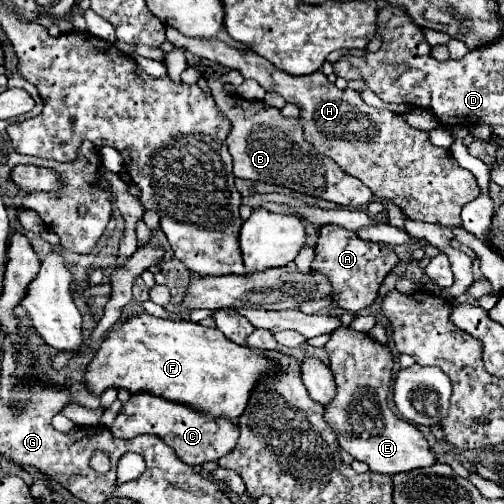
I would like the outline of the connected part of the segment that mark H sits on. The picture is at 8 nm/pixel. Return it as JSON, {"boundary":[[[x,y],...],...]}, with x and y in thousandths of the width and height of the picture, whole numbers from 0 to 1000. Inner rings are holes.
{"boundary":[[[337,52],[329,56],[329,75],[349,95],[365,95],[393,115],[468,135],[484,155],[504,155],[520,167],[528,183],[552,183],[567,202],[587,206],[595,214],[607,278],[635,306],[659,313],[687,345],[706,349],[726,365],[750,397],[790,409],[813,437],[869,448],[917,448],[917,409],[952,389],[937,341],[921,337],[893,298],[861,290],[845,258],[817,254],[794,226],[730,210],[706,179],[671,179],[639,143],[579,151],[496,99],[468,99],[429,75],[377,75]]]}

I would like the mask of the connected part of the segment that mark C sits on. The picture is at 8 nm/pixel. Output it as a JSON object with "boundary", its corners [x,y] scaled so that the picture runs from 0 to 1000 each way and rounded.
{"boundary":[[[266,782],[234,817],[230,833],[218,845],[226,869],[258,873],[278,861],[306,861],[321,869],[337,889],[345,889],[349,905],[377,925],[405,921],[413,913],[433,913],[456,897],[456,889],[472,877],[472,845],[452,841],[452,833],[413,833],[397,825],[397,817],[381,817],[365,810],[365,802],[341,802],[333,794],[317,794],[313,786]]]}

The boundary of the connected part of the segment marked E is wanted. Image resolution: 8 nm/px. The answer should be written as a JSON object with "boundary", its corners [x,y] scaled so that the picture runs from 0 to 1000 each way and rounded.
{"boundary":[[[671,651],[647,679],[655,734],[667,750],[667,794],[647,810],[643,829],[663,849],[679,893],[706,913],[726,917],[738,937],[794,940],[825,929],[845,929],[865,917],[837,857],[794,833],[770,810],[770,778],[778,754],[778,702],[766,687],[738,675],[730,663],[702,659],[698,651]]]}

